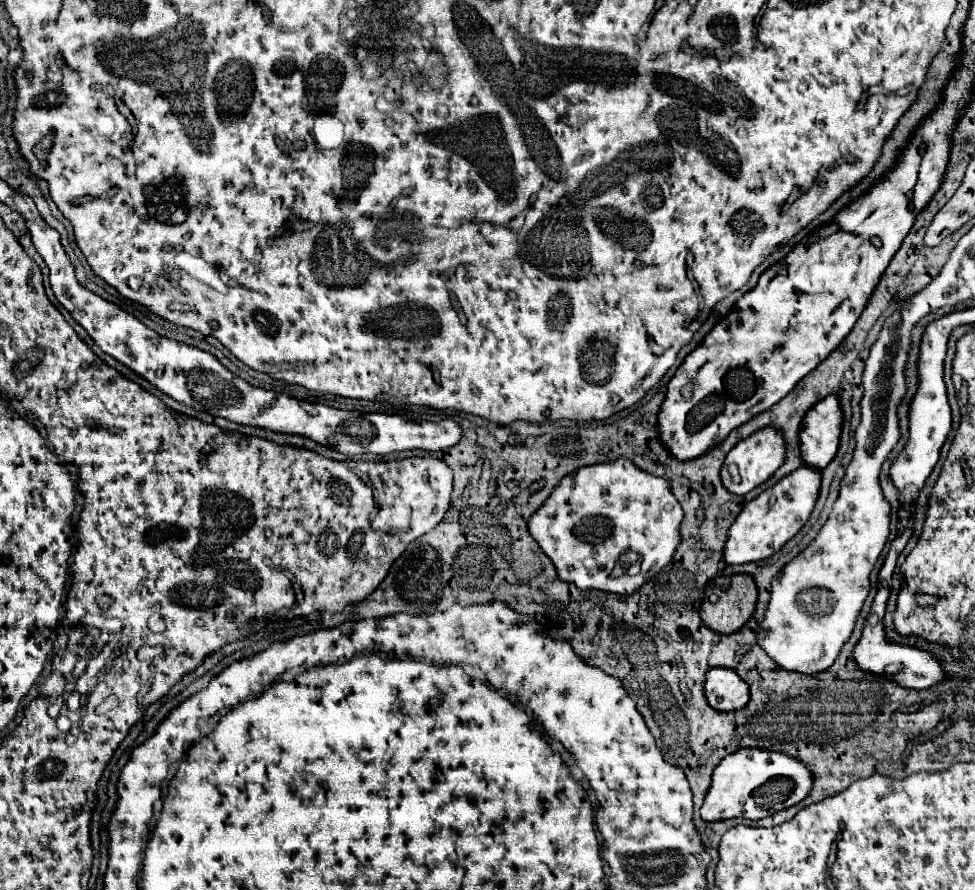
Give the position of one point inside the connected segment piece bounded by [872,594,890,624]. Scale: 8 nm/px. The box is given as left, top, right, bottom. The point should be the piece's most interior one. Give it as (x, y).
(879, 607)

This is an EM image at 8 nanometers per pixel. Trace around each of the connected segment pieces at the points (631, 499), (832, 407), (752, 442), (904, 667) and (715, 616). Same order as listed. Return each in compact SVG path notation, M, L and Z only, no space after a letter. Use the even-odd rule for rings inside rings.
M618 458L614 462L592 464L578 468L568 474L562 484L550 494L550 500L528 520L528 530L546 556L554 562L558 576L564 582L574 582L578 588L596 588L604 592L614 592L620 596L628 596L636 592L642 584L654 578L674 556L680 544L680 520L684 518L684 510L676 496L672 496L672 488L668 488L668 480L660 480L650 472L640 470L632 460ZM630 548L634 554L640 554L640 572L626 574L634 558L624 558L624 550Z
M838 394L826 396L806 414L800 430L800 450L808 466L822 470L832 462L840 444L842 422L844 412Z
M772 426L760 428L760 432L754 432L752 436L740 440L740 442L728 452L726 464L724 464L722 474L720 474L720 476L722 476L722 482L724 482L726 490L732 492L732 494L738 494L738 496L748 494L750 490L754 490L756 486L760 486L762 482L766 482L766 480L780 468L780 464L784 464L784 456L786 456L784 434L782 434L778 428L772 428ZM728 464L736 464L736 466L738 466L740 478L742 478L738 484L732 480L732 476L730 476L730 472L728 472Z
M866 626L864 628L862 642L858 642L858 646L854 650L854 660L856 660L856 664L858 664L860 670L872 672L872 674L888 674L888 676L892 676L904 688L922 690L922 688L936 686L942 680L948 680L948 676L946 676L940 660L934 654L930 654L928 650L916 648L916 646L890 642L886 638L884 626Z
M750 574L720 576L708 582L704 602L700 608L700 618L710 630L718 634L732 634L752 618L752 612L756 610L756 600L758 600L758 588Z

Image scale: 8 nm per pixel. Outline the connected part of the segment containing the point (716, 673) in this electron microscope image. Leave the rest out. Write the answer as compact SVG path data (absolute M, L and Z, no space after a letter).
M712 668L706 674L704 692L708 704L716 710L740 710L750 700L748 684L730 668Z

